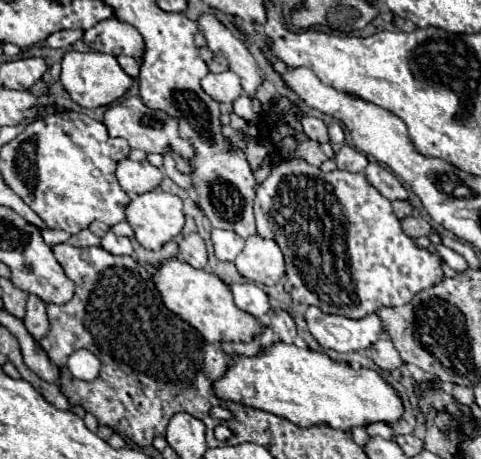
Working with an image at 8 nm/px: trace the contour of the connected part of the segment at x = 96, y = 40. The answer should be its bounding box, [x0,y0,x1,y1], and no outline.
[82,17,144,61]

